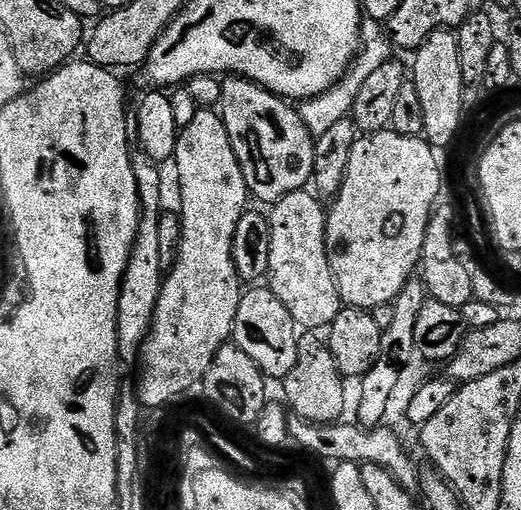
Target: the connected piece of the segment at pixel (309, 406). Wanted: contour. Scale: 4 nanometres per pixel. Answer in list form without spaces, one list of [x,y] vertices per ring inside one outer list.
[[[315,332],[303,334],[298,343],[298,363],[294,363],[294,371],[282,379],[284,397],[287,408],[297,418],[312,424],[334,424],[339,422],[344,413],[344,385],[346,379],[338,371],[338,363],[334,363],[334,355],[327,344],[320,341]]]

